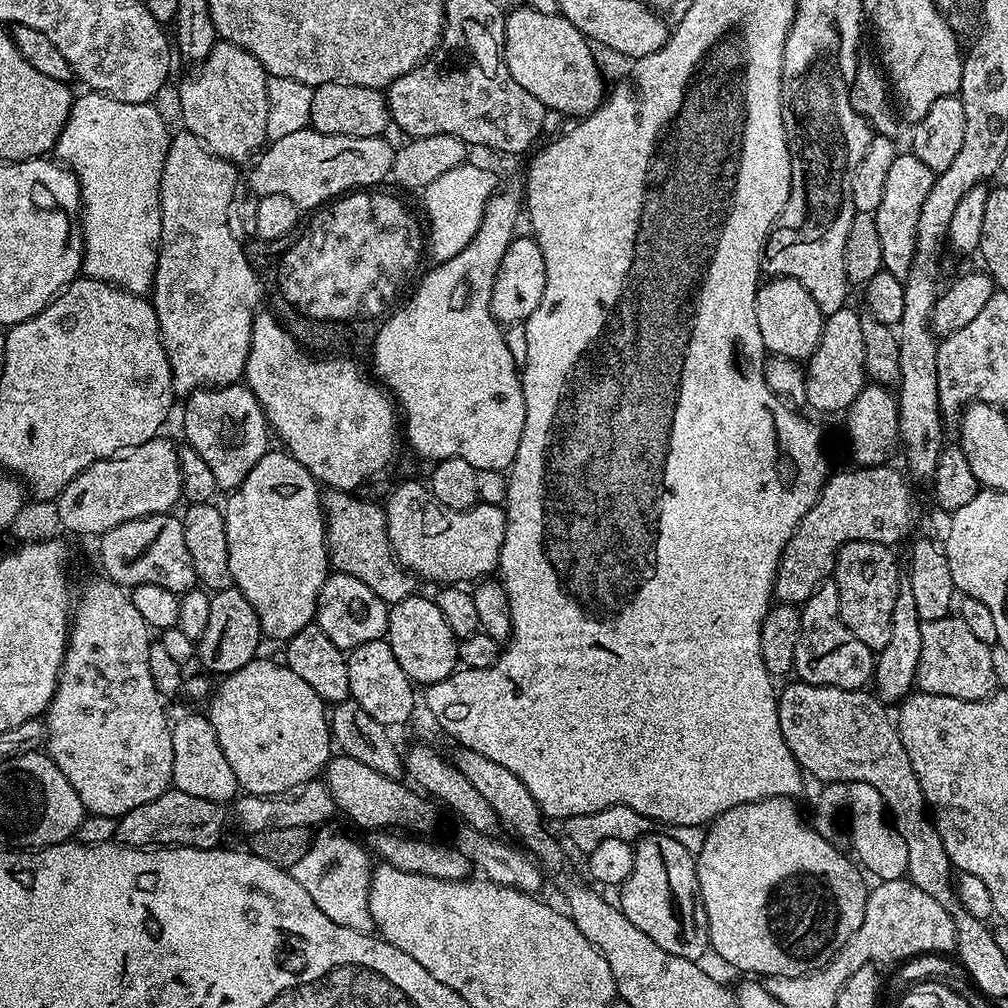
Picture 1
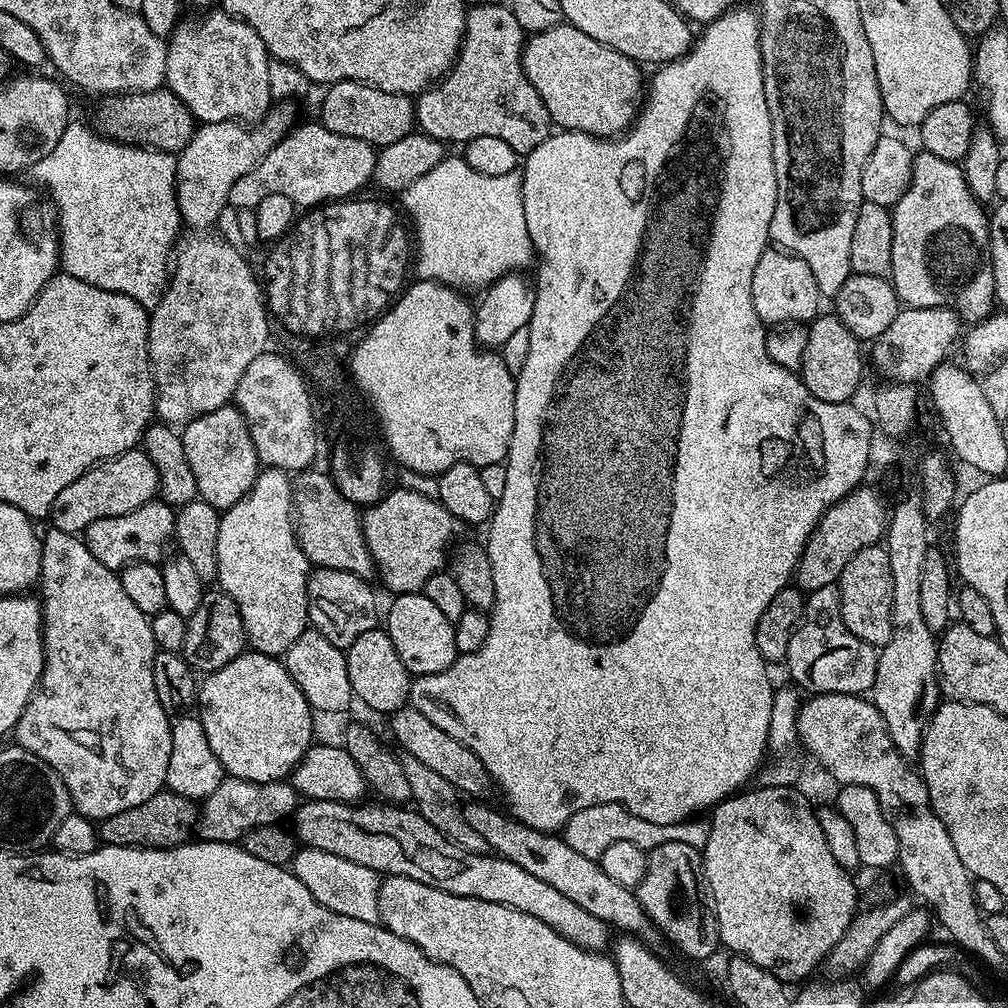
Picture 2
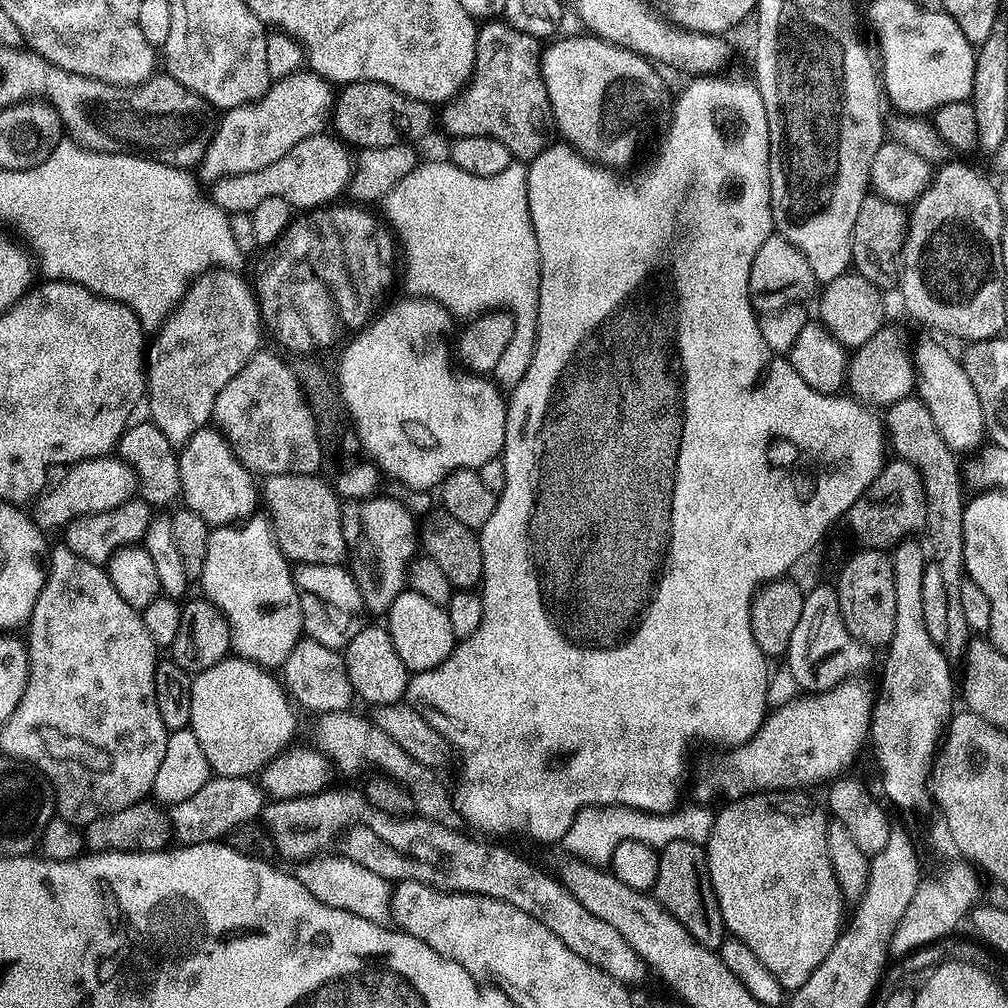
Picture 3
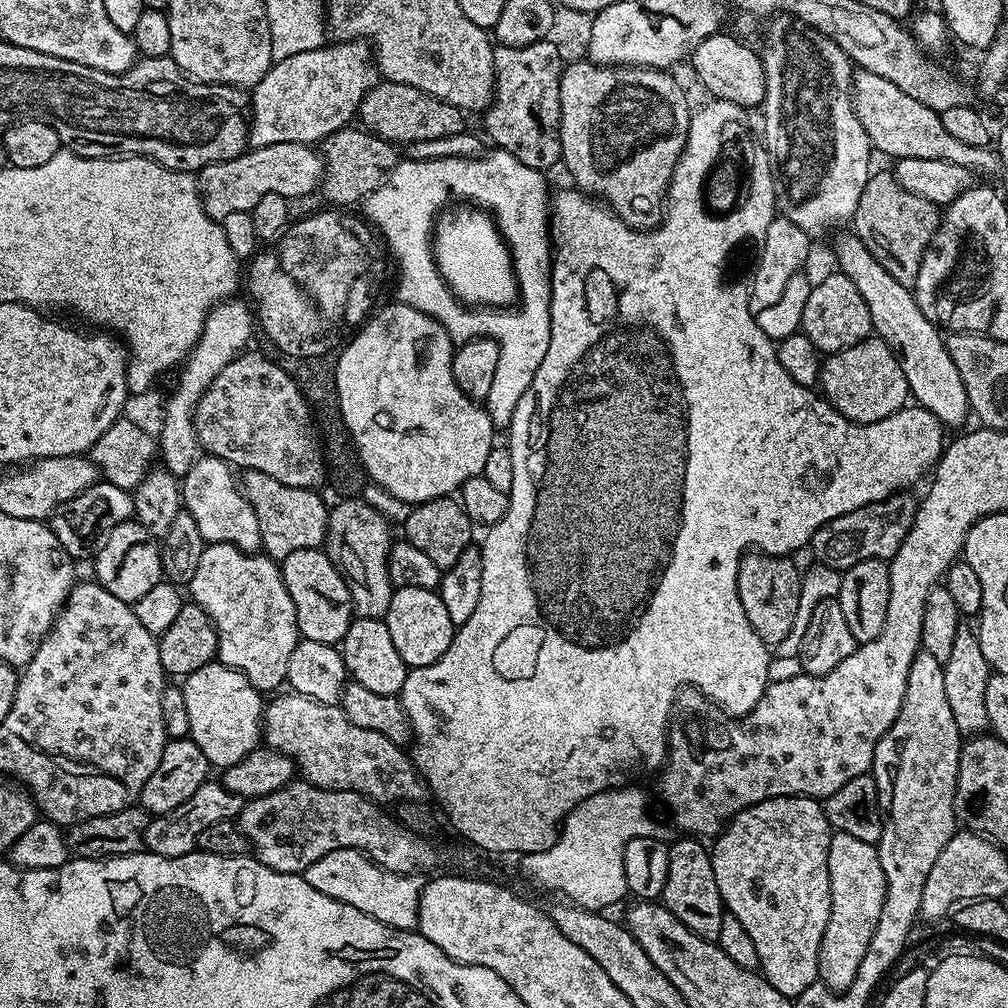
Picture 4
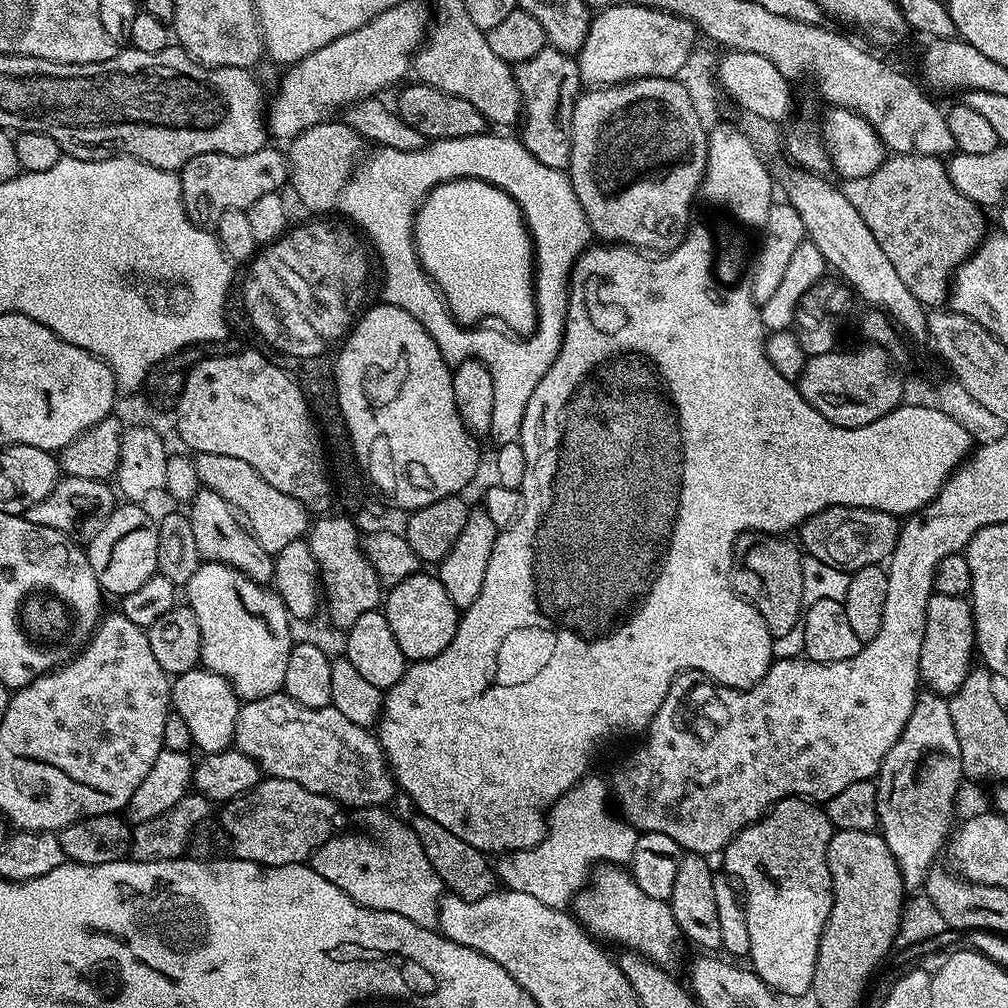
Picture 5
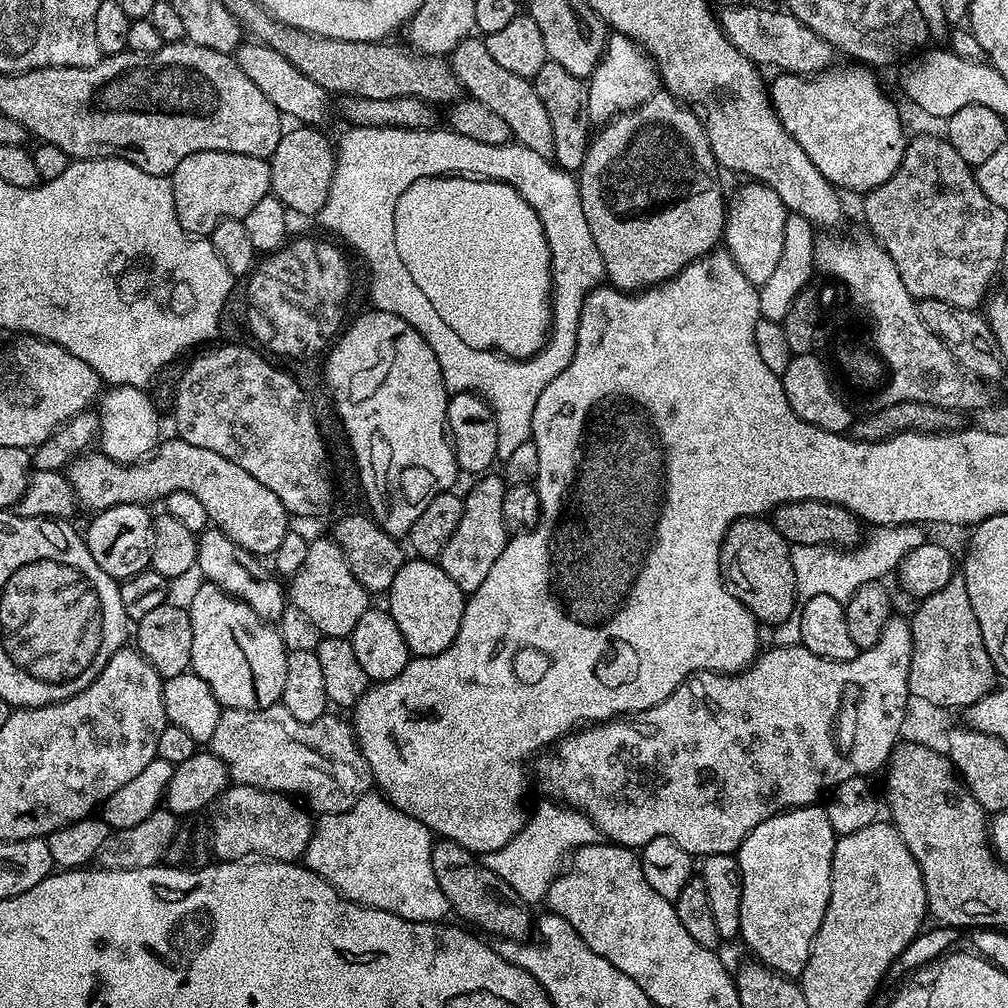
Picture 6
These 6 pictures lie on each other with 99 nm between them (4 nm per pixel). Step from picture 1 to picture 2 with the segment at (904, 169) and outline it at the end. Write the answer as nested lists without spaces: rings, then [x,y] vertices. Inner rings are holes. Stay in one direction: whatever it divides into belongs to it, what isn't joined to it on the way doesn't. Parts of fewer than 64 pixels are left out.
[[[923,150],[917,151],[912,158],[912,177],[908,183],[907,190],[898,198],[898,202],[892,205],[892,253],[890,262],[892,270],[890,279],[892,285],[896,287],[896,296],[901,305],[909,308],[950,308],[961,321],[975,322],[984,320],[992,315],[996,304],[996,291],[994,290],[994,266],[992,265],[992,255],[990,254],[990,234],[988,233],[989,213],[984,212],[985,205],[976,199],[975,194],[966,186],[963,167],[957,161],[938,158],[938,154],[930,154]]]

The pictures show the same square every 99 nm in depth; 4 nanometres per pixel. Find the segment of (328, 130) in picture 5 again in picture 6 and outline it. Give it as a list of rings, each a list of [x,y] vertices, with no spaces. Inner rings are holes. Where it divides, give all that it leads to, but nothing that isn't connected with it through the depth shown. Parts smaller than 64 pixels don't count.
[[[294,126],[283,133],[274,146],[274,154],[268,160],[270,166],[271,195],[284,203],[289,213],[319,217],[322,206],[330,194],[330,182],[336,173],[336,150],[316,126]]]

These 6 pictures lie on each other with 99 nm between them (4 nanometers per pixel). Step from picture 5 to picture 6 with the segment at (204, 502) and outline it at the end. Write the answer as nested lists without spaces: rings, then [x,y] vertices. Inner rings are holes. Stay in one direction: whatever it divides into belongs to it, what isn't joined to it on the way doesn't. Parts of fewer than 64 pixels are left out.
[[[209,526],[199,533],[198,539],[200,549],[196,568],[204,575],[203,579],[218,585],[223,592],[228,592],[234,599],[250,606],[250,610],[254,610],[258,618],[269,622],[280,622],[276,620],[283,618],[284,604],[286,608],[286,588],[281,577],[261,557],[238,546],[238,542],[234,542],[220,528]]]

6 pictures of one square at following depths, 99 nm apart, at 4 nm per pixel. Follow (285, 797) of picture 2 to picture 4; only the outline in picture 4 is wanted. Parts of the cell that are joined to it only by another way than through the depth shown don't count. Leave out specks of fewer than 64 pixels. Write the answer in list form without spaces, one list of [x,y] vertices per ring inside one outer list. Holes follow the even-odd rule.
[[[206,782],[182,802],[182,806],[174,806],[165,816],[152,816],[144,835],[144,848],[147,851],[165,856],[178,858],[187,852],[197,851],[200,835],[204,830],[214,826],[216,822],[236,820],[244,808],[244,800],[238,794],[232,794],[224,788],[223,783]]]

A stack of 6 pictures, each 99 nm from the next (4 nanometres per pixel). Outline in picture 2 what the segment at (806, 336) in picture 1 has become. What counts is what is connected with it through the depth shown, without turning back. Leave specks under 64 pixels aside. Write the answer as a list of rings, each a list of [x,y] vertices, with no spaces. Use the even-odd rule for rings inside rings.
[[[779,246],[765,248],[762,258],[758,258],[758,266],[754,266],[754,282],[750,282],[750,294],[758,318],[768,326],[811,322],[821,311],[822,297],[810,266],[806,266],[806,262],[802,262],[802,258],[793,252],[785,252]]]

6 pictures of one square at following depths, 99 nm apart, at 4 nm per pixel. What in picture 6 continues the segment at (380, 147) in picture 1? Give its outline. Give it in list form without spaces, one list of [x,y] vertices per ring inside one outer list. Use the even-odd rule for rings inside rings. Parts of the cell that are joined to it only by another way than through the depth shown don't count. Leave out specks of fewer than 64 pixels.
[[[206,150],[182,158],[170,179],[174,210],[182,230],[186,230],[190,236],[201,238],[211,237],[218,222],[243,220],[246,214],[250,214],[250,209],[272,191],[270,166],[265,157],[218,150]]]

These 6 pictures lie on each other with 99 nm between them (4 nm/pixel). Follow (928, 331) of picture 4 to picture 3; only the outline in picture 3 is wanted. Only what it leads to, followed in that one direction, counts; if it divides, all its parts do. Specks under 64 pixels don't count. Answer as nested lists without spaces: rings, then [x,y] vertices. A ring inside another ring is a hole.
[[[924,340],[914,348],[914,367],[915,391],[926,410],[930,410],[930,418],[934,418],[938,434],[942,434],[944,441],[957,454],[968,454],[979,449],[986,436],[984,415],[982,406],[978,403],[978,394],[974,394],[974,385],[970,383],[970,378],[966,378],[963,363],[957,357],[955,360],[942,345]]]

